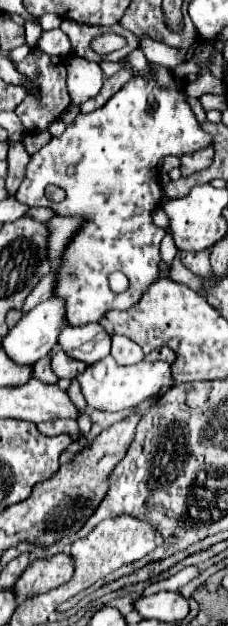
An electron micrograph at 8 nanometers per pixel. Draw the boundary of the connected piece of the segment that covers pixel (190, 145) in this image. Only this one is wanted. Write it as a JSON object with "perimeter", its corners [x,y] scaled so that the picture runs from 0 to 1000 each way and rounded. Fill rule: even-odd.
{"perimeter":[[[667,104],[667,123],[588,123],[544,136],[456,171],[386,184],[333,184],[333,190],[289,203],[263,219],[228,219],[175,241],[132,251],[114,283],[70,305],[70,318],[105,327],[184,327],[228,334],[254,347],[351,347],[368,343],[368,359],[298,385],[254,427],[237,474],[281,478],[289,516],[298,519],[377,519],[447,513],[447,503],[474,494],[570,494],[649,455],[702,439],[702,385],[728,369],[667,353],[667,340],[711,318],[711,296],[693,292],[693,257],[728,248],[807,248],[868,241],[930,228],[930,219],[895,212],[816,165],[807,133],[772,129],[754,117],[702,104]],[[228,292],[289,305],[272,324],[219,324],[193,315],[193,299]],[[535,433],[570,446],[570,458],[544,468],[500,468],[474,458],[474,436]]]}

